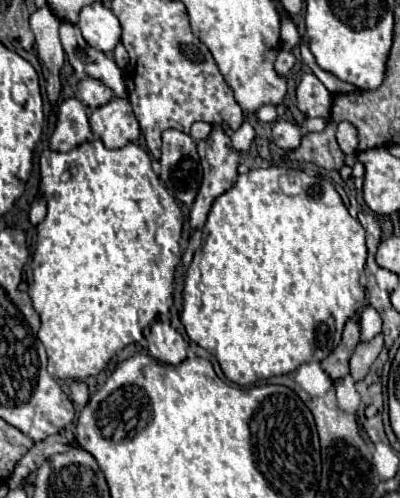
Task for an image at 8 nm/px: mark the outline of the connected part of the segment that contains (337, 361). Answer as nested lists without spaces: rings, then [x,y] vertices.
[[[348,320],[340,344],[322,362],[322,368],[330,374],[332,380],[348,376],[348,362],[350,362],[350,356],[354,354],[356,346],[358,346],[358,338],[360,338],[360,326],[358,326],[358,322],[356,320]]]

